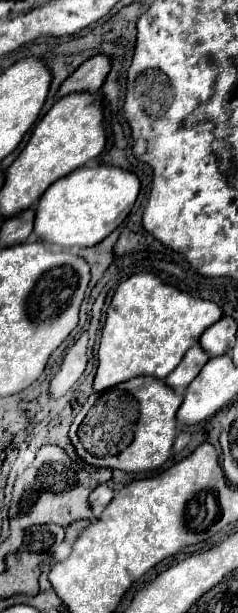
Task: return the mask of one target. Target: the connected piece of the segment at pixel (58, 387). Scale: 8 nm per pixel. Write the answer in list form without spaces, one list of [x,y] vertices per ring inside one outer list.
[[[83,333],[75,345],[71,345],[65,351],[63,363],[59,373],[51,379],[51,387],[49,387],[49,395],[51,399],[59,399],[61,395],[65,395],[83,375],[85,365],[87,365],[87,333]]]

